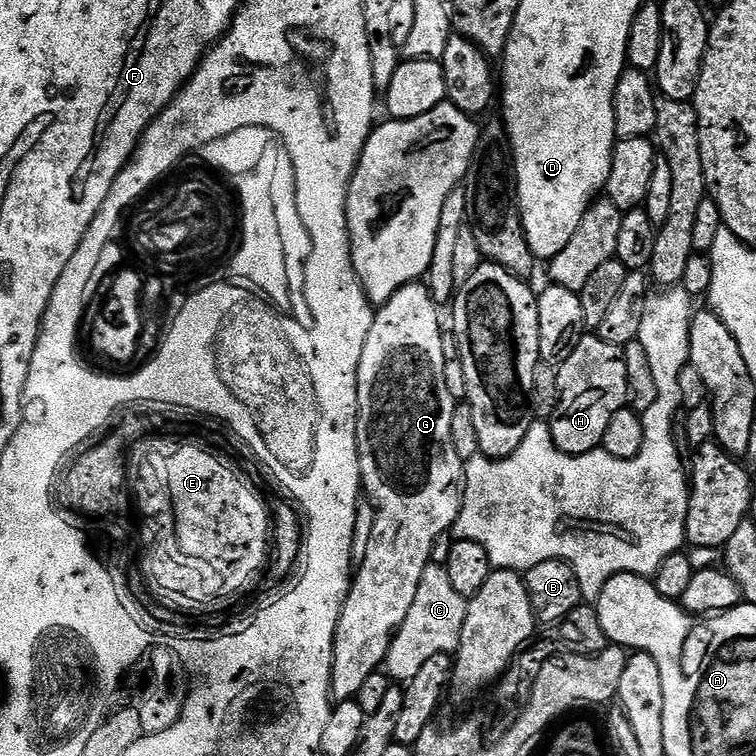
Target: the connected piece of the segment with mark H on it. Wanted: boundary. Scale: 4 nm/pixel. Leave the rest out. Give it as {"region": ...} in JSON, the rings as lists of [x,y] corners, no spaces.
{"region":[[[586,334],[578,342],[574,354],[570,354],[558,369],[560,404],[550,420],[552,441],[571,456],[595,452],[604,443],[610,418],[614,418],[614,414],[625,408],[630,400],[624,348],[606,342],[598,334]]]}

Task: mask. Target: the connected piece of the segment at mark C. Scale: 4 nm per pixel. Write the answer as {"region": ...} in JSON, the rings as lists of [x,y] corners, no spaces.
{"region":[[[443,563],[428,564],[422,574],[422,582],[418,582],[418,594],[414,594],[414,606],[410,606],[410,614],[406,614],[402,626],[392,637],[386,661],[387,675],[393,681],[407,682],[415,678],[418,670],[422,670],[430,658],[455,653],[462,638],[468,603],[465,596],[454,590],[448,569]]]}

